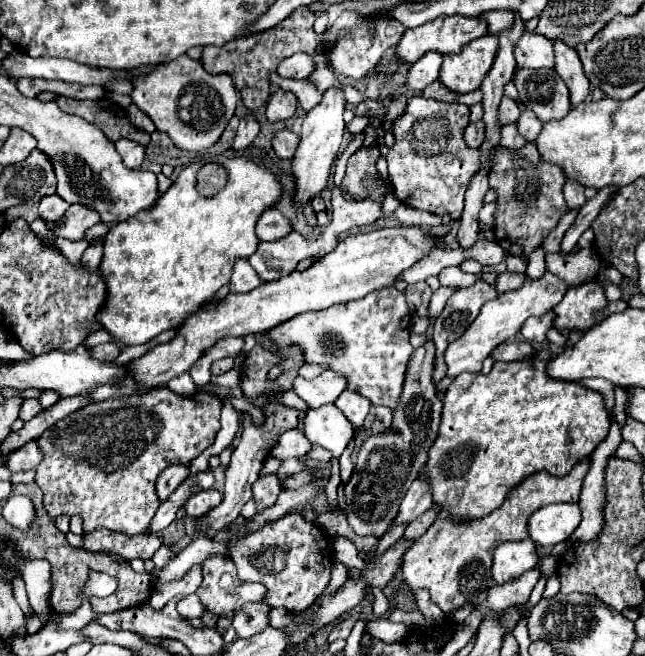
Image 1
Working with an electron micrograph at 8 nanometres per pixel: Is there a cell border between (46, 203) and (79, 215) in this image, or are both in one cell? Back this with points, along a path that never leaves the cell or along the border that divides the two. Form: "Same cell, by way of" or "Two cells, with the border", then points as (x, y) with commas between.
Two cells, with the border (44, 221), (59, 221), (66, 214), (66, 211), (68, 211), (70, 205)

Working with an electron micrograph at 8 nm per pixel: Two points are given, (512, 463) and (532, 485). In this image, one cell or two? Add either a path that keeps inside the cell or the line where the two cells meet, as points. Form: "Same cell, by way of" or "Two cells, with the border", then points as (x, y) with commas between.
Two cells, with the border (499, 508), (504, 499), (509, 496), (510, 491), (527, 476), (544, 469), (547, 472), (562, 474), (563, 476), (570, 472)

